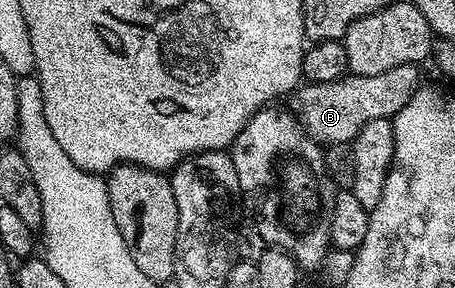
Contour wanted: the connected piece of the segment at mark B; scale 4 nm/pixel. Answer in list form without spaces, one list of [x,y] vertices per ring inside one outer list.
[[[409,63],[400,65],[396,69],[388,69],[388,73],[376,73],[375,75],[347,73],[336,81],[306,83],[293,92],[294,107],[292,106],[292,111],[295,116],[300,117],[300,122],[305,127],[307,135],[316,140],[319,145],[327,145],[326,143],[350,145],[360,133],[360,129],[364,129],[364,125],[368,125],[368,121],[393,120],[394,114],[400,109],[404,109],[406,102],[413,97],[415,91],[419,90],[418,71],[419,68],[415,64]]]

